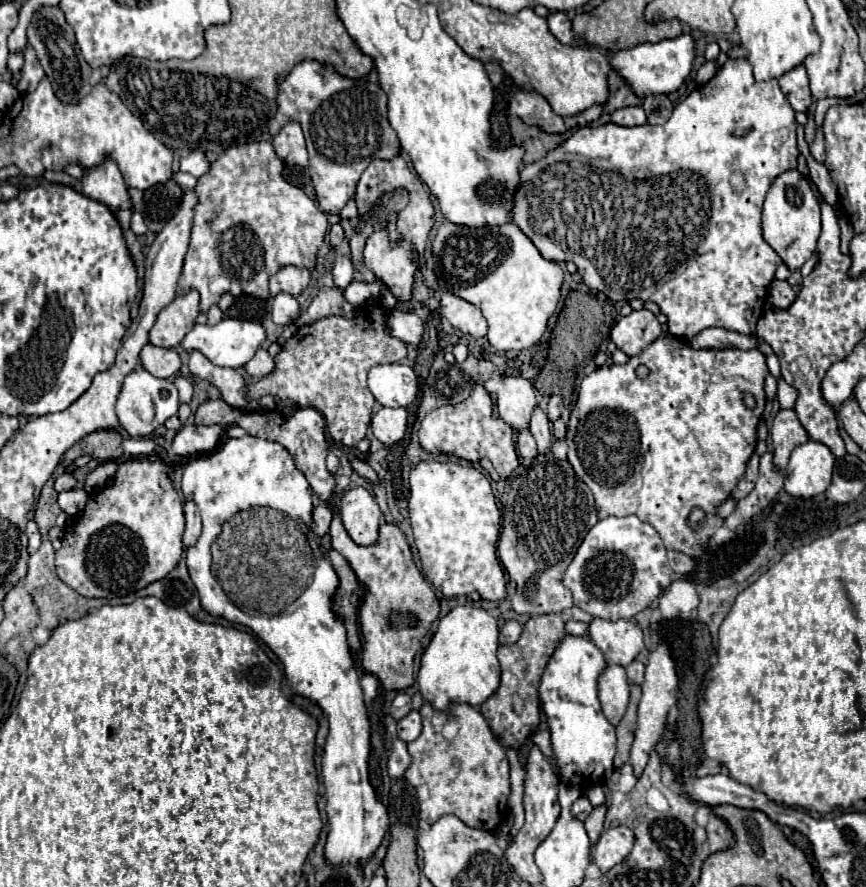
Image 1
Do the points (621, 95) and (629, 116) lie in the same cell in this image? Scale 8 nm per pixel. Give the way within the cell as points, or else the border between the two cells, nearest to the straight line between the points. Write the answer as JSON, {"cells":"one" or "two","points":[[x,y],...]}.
{"cells":"two","points":[[611,114],[614,111],[616,111],[616,109],[621,109],[624,107],[642,106]]}

